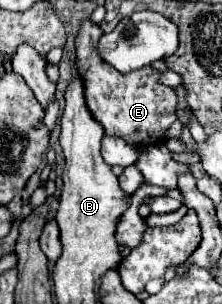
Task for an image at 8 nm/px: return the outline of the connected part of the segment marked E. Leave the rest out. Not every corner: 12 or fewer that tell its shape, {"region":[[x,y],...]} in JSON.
{"region":[[84,20],[76,70],[106,136],[162,142],[176,94],[154,68],[102,64],[102,30]]}

